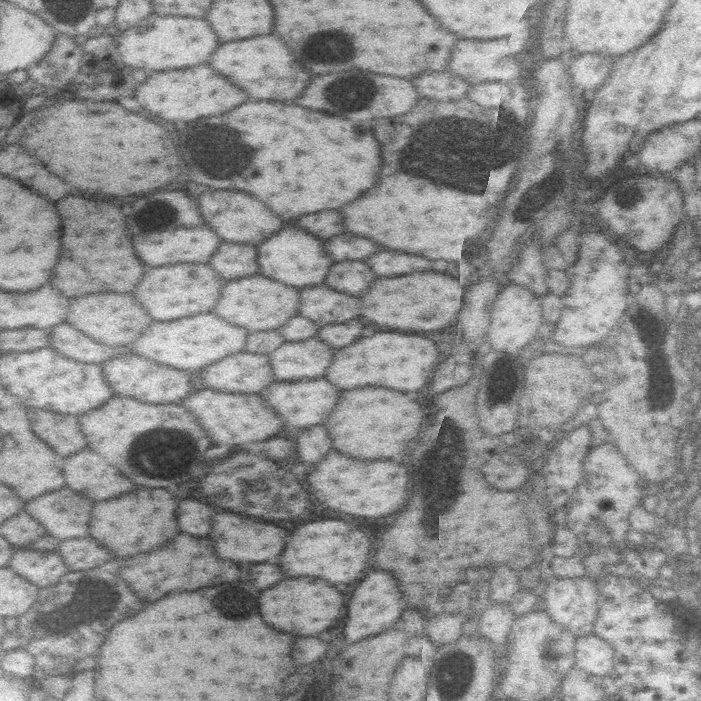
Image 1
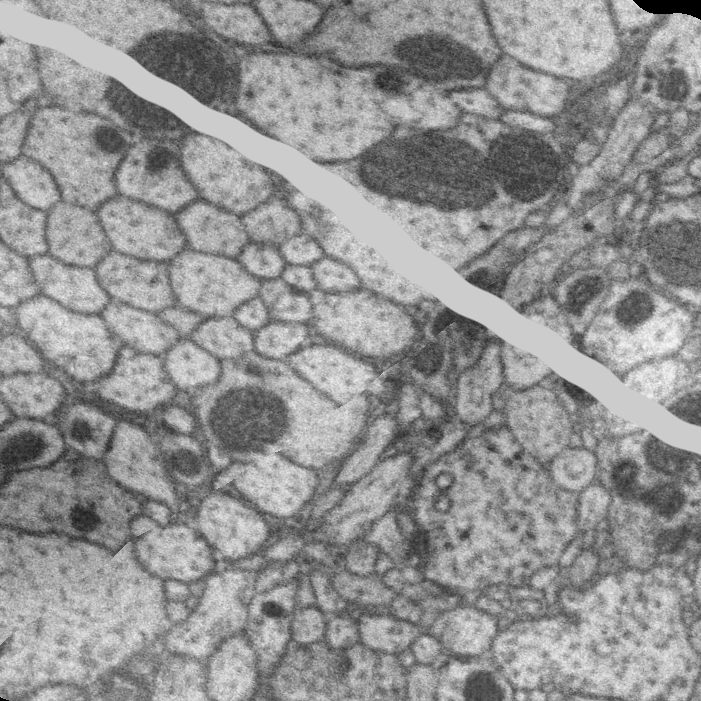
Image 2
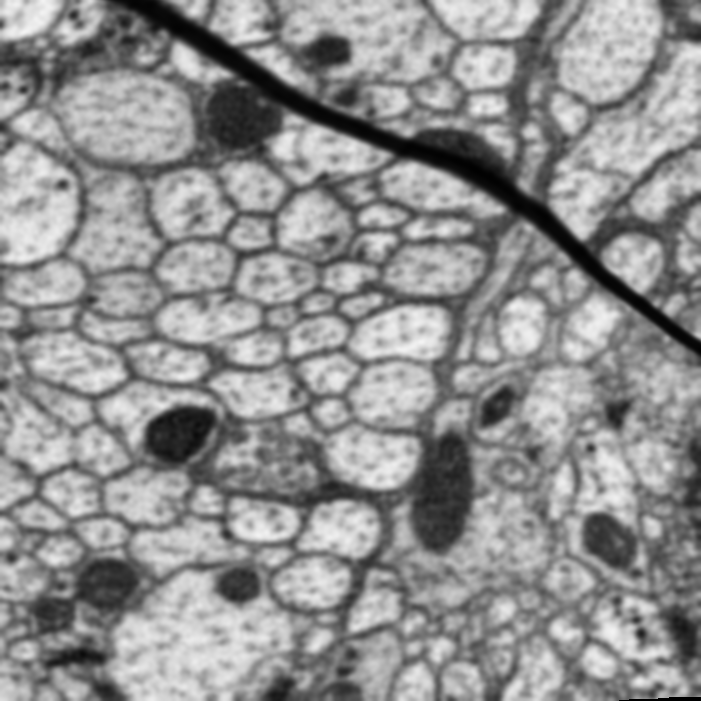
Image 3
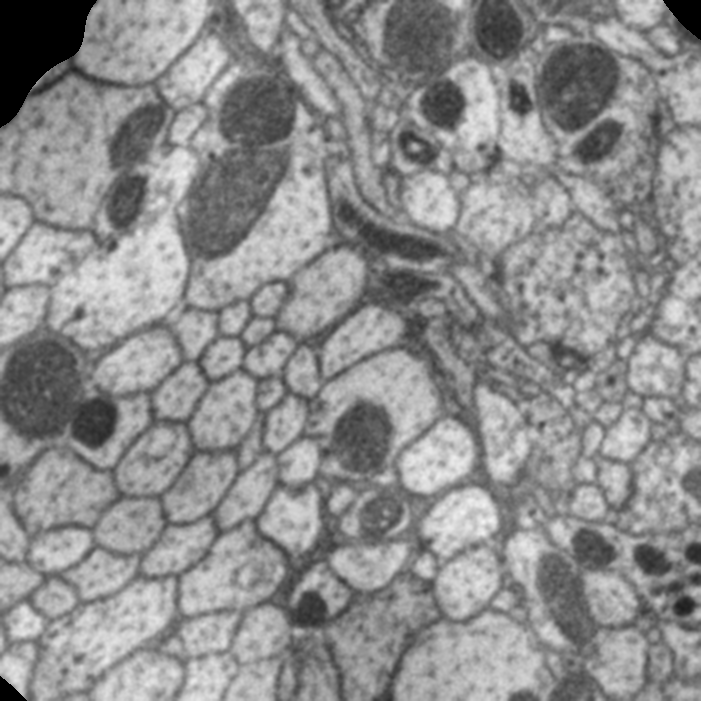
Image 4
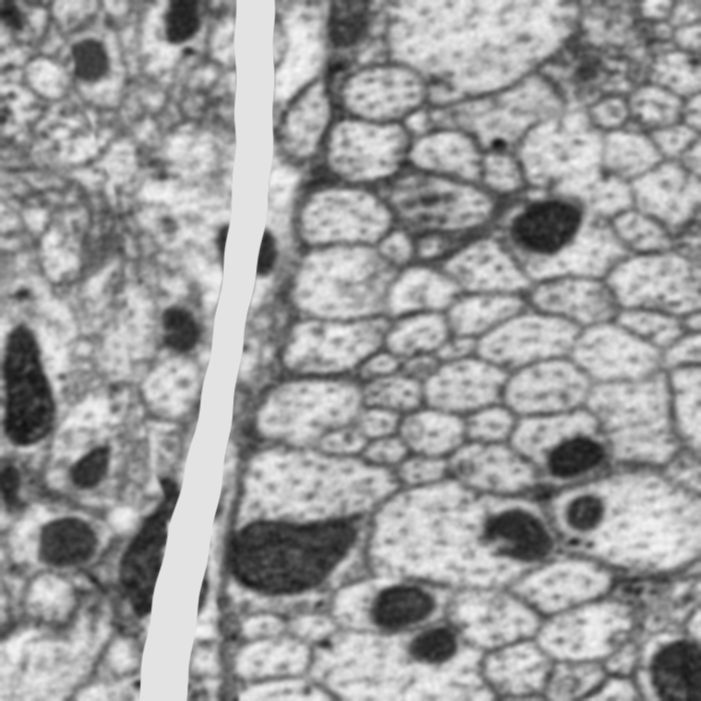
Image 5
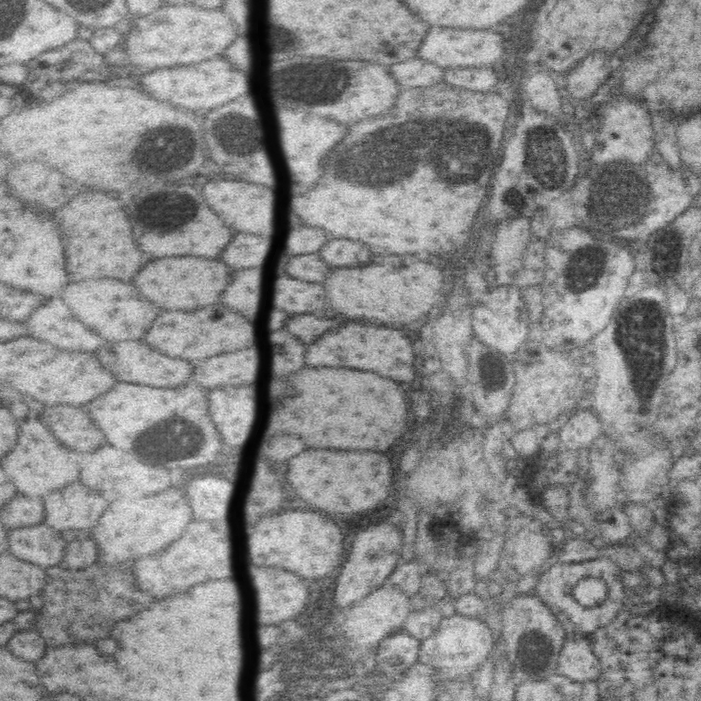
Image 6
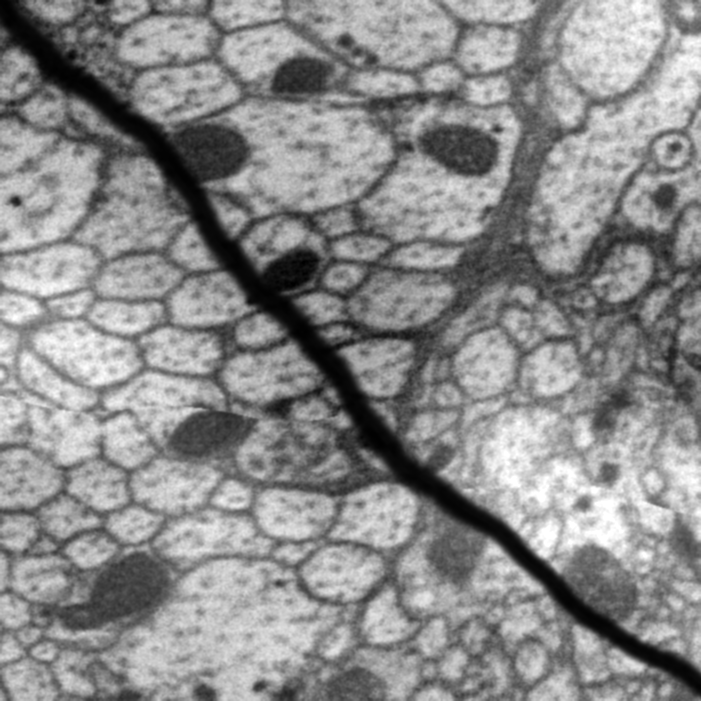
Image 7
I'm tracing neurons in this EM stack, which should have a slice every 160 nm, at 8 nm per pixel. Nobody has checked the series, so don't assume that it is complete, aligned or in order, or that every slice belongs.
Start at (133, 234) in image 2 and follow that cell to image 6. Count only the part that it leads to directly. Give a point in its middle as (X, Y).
(177, 285)

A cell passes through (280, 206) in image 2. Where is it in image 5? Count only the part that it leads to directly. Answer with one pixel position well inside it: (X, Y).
(414, 468)

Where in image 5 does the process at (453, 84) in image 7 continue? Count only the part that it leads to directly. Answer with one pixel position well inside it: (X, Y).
(311, 627)

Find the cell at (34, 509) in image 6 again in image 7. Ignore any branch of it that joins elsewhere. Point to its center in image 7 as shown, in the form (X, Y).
(62, 518)

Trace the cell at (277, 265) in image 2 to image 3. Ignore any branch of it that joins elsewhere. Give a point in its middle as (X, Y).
(311, 223)

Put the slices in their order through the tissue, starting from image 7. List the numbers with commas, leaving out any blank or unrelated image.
7, 3, 1, 5, 6, 4, 2

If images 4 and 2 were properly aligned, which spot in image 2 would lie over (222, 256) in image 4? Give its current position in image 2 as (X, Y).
(385, 190)

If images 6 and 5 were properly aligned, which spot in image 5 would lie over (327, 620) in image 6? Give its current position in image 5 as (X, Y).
(330, 74)

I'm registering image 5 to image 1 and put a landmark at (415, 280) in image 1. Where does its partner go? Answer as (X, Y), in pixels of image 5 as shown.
(301, 431)

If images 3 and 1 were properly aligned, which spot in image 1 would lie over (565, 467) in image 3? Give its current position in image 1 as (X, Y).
(559, 467)

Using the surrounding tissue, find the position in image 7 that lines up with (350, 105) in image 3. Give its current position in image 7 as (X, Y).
(343, 89)

